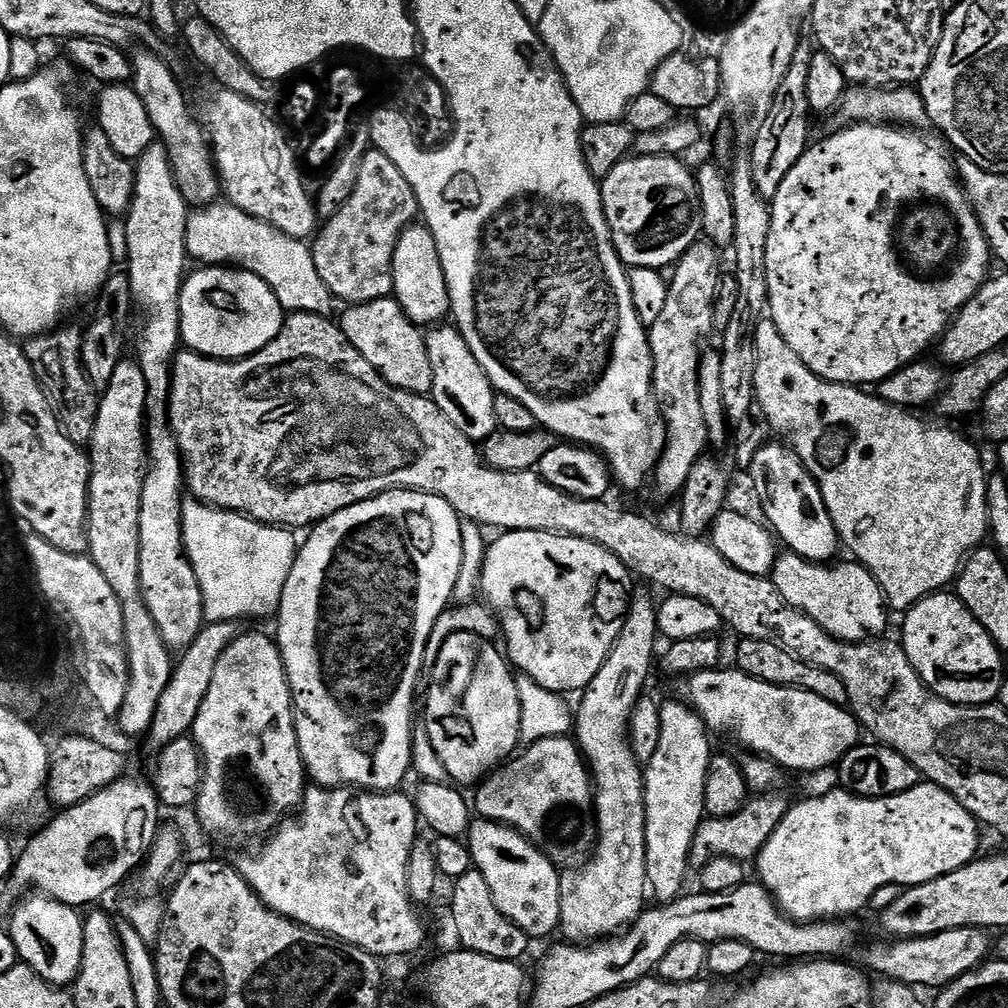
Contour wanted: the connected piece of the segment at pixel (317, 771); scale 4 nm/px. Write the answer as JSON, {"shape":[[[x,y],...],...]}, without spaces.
{"shape":[[[392,488],[388,492],[383,492],[377,496],[371,496],[369,500],[358,502],[354,506],[346,506],[346,510],[338,510],[338,514],[330,514],[330,518],[320,521],[307,533],[308,536],[299,545],[296,561],[290,570],[290,578],[286,578],[286,586],[282,590],[282,598],[280,599],[280,607],[278,609],[278,617],[280,621],[276,624],[276,632],[274,631],[274,639],[276,645],[280,648],[280,653],[284,659],[284,665],[288,671],[288,685],[292,688],[292,702],[296,714],[296,737],[300,743],[300,753],[304,759],[304,767],[307,775],[312,776],[317,785],[322,788],[331,788],[333,790],[343,789],[343,784],[353,784],[353,789],[367,790],[369,792],[391,792],[401,787],[400,783],[408,776],[408,771],[412,768],[412,707],[417,707],[418,696],[416,700],[416,687],[420,684],[420,671],[423,670],[424,664],[426,668],[427,643],[430,642],[430,636],[435,629],[435,623],[442,613],[450,608],[456,595],[455,584],[458,582],[459,571],[462,569],[463,550],[462,550],[462,530],[460,529],[461,516],[454,510],[454,506],[450,506],[450,502],[446,502],[442,498],[438,498],[429,492],[413,492],[410,488]]]}

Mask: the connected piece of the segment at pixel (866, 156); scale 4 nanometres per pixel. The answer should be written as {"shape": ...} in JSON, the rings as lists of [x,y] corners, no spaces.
{"shape":[[[854,124],[836,131],[840,132],[826,137],[821,144],[813,143],[802,154],[790,174],[786,174],[782,186],[778,186],[778,194],[770,201],[770,242],[766,242],[768,312],[782,338],[786,338],[786,346],[790,346],[790,350],[802,358],[804,365],[815,376],[821,376],[832,384],[878,386],[890,378],[890,374],[913,360],[921,359],[925,355],[924,351],[939,341],[952,323],[952,317],[962,310],[962,306],[966,306],[966,302],[970,302],[970,298],[974,298],[976,291],[989,279],[990,249],[980,220],[964,193],[964,185],[958,179],[953,157],[948,157],[949,149],[935,135],[923,136],[923,131],[891,124]]]}

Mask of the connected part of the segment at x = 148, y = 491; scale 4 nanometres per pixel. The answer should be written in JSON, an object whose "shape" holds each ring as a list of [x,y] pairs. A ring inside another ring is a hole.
{"shape":[[[154,142],[149,146],[135,161],[134,167],[136,181],[132,205],[128,207],[123,226],[128,247],[126,273],[132,287],[132,299],[135,307],[144,311],[144,320],[148,323],[140,336],[138,363],[148,387],[146,452],[150,457],[150,471],[144,481],[140,503],[140,593],[165,646],[169,650],[183,650],[198,638],[206,623],[198,574],[194,574],[194,566],[184,549],[186,469],[168,419],[172,365],[182,344],[180,289],[186,279],[184,260],[188,256],[190,206],[178,190],[171,156],[163,143]]]}

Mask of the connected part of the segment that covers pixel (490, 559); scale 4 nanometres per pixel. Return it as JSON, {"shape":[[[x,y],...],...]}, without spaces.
{"shape":[[[504,532],[497,536],[500,537],[487,545],[484,568],[481,570],[480,576],[480,588],[482,589],[482,596],[483,594],[485,596],[483,599],[487,606],[495,612],[500,620],[502,640],[508,643],[508,648],[506,647],[507,659],[517,669],[520,667],[519,671],[523,675],[534,678],[534,682],[538,682],[538,686],[542,686],[546,690],[561,694],[576,691],[576,693],[579,693],[587,688],[588,683],[594,678],[594,674],[598,674],[598,670],[602,670],[602,662],[606,662],[606,658],[622,630],[624,620],[628,616],[628,605],[630,603],[628,591],[632,588],[632,580],[634,581],[633,573],[629,572],[618,557],[610,554],[610,550],[577,536],[558,536],[554,532]]]}

